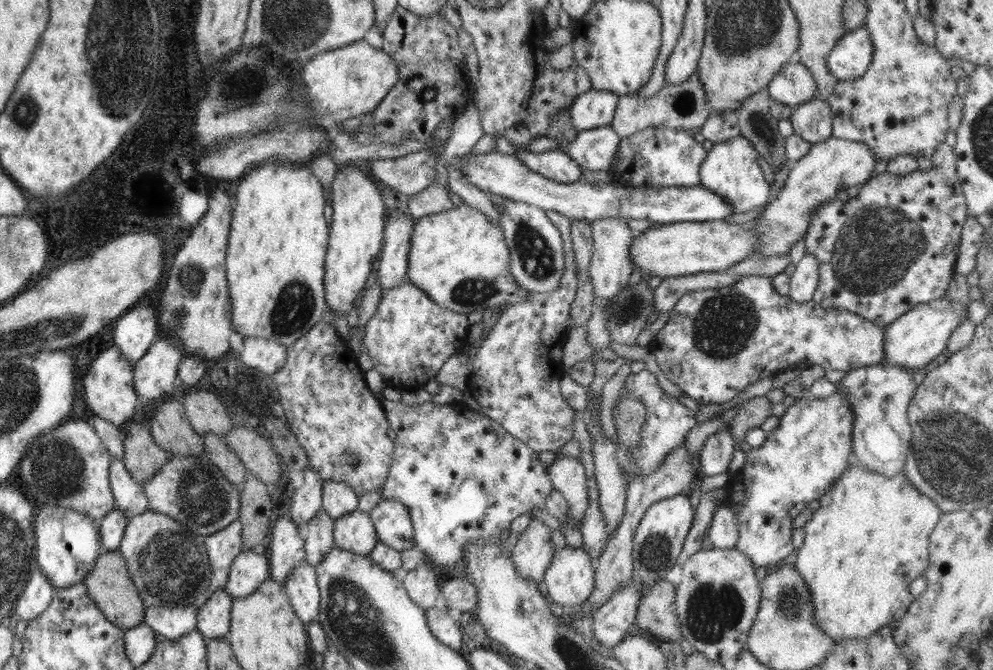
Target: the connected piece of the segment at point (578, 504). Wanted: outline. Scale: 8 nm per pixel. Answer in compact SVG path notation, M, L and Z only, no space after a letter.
M558 453L554 463L546 469L553 487L568 503L569 518L573 518L580 527L589 505L585 466L577 458Z

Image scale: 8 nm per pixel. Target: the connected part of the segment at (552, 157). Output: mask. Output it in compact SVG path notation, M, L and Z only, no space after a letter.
M520 149L514 155L528 169L532 169L544 178L554 180L554 182L570 184L581 181L582 170L570 156L562 151L550 150L534 154Z

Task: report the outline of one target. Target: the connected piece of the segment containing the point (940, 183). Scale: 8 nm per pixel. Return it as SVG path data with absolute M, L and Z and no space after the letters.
M944 142L938 144L938 147L934 150L930 161L923 162L921 168L906 176L900 177L885 172L862 184L861 191L858 192L857 196L848 200L838 198L827 200L824 204L815 208L815 213L811 216L810 226L806 228L806 235L803 239L806 244L806 252L815 254L815 257L819 260L817 289L822 292L825 298L832 300L834 307L846 309L848 312L866 317L866 320L872 320L874 324L885 327L887 324L894 322L900 315L906 314L914 306L944 297L944 292L948 290L948 284L955 274L955 264L961 244L962 224L970 216L970 210L967 207L961 182L958 181L956 155L953 148Z

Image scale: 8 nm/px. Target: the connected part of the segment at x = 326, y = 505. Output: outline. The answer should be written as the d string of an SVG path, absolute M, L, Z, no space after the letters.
M326 480L323 483L322 510L327 512L333 520L338 520L347 512L357 510L359 495L351 486L339 480Z

